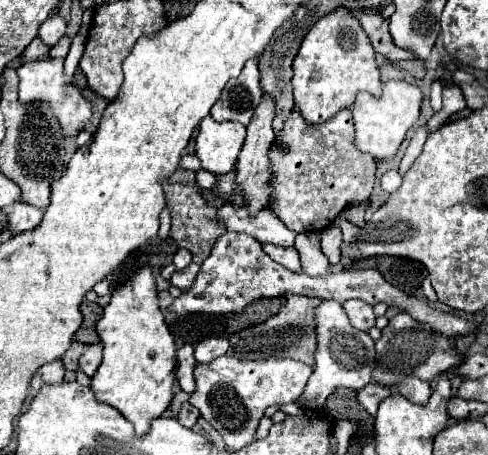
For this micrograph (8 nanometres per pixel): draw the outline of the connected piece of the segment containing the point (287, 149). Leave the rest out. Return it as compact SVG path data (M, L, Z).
M294 110L284 124L280 142L270 148L270 162L270 204L276 216L294 232L328 228L348 204L368 202L374 186L376 162L354 146L350 110L340 110L334 118L316 126L306 124L300 112Z

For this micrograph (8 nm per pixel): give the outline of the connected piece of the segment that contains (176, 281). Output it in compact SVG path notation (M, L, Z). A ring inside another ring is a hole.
M192 262L192 264L190 264L188 268L184 268L182 272L174 272L170 284L172 284L172 286L178 286L178 288L182 288L182 290L186 290L186 288L190 288L190 286L194 284L198 270L200 270L200 266Z

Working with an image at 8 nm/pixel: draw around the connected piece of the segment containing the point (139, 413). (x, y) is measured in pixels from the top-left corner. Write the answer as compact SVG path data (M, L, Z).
M148 266L112 294L96 332L104 346L104 360L92 378L92 392L96 400L120 410L134 424L136 436L144 436L150 422L170 406L176 384L176 342L158 306L156 280Z

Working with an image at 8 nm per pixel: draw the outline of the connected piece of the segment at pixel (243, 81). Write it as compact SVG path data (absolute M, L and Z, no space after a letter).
M248 60L242 68L242 74L230 80L222 90L218 104L214 104L212 108L212 118L216 122L236 120L248 124L260 100L262 100L262 90L260 90L258 62Z

